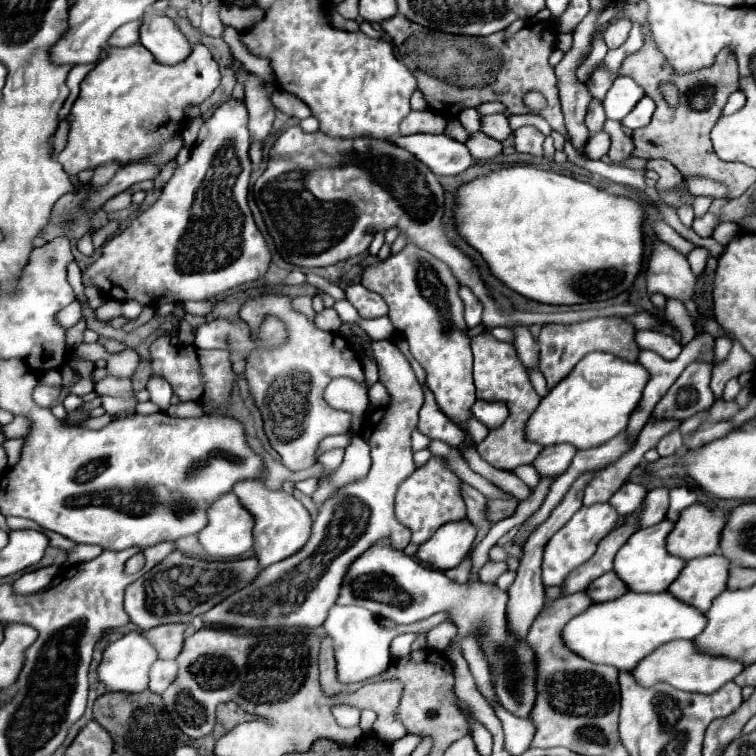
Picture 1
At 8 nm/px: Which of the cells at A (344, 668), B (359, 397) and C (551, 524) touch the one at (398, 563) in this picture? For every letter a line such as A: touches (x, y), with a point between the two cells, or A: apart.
A: touches (428, 617)
B: apart
C: touches (506, 620)

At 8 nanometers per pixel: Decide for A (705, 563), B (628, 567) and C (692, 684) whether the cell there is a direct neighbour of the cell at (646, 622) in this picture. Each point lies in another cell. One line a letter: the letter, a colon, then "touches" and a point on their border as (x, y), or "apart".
A: touches (685, 602)
B: touches (647, 592)
C: touches (658, 647)

